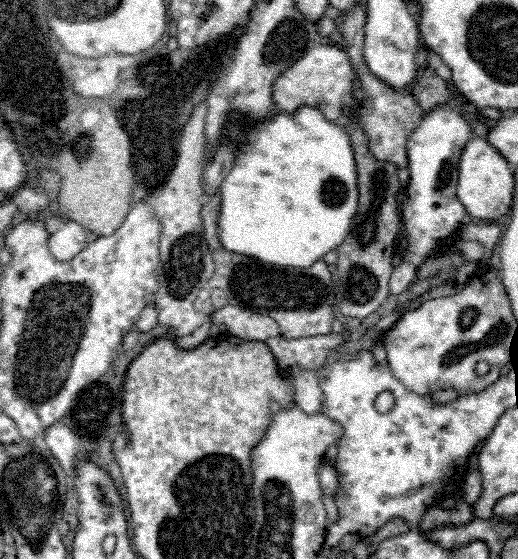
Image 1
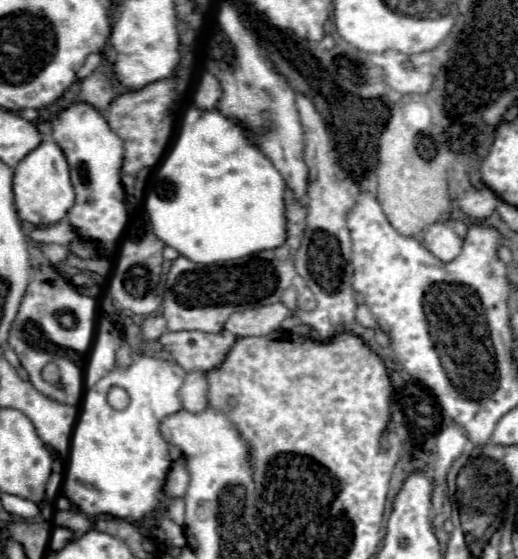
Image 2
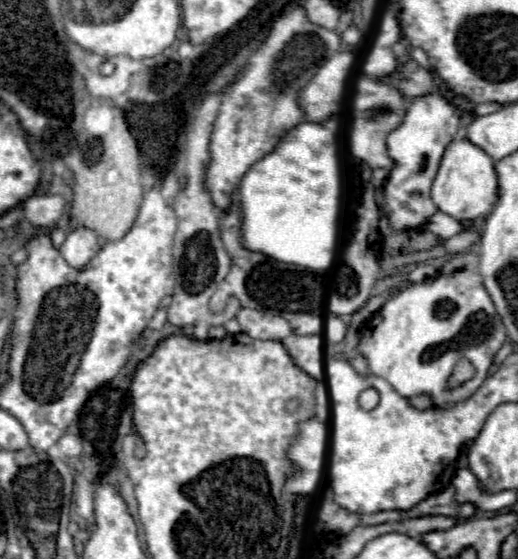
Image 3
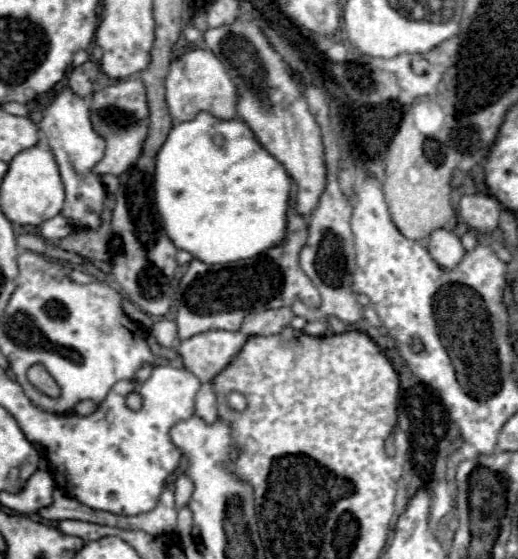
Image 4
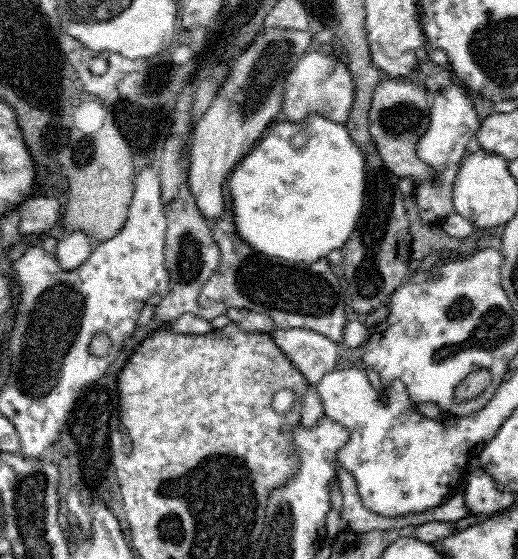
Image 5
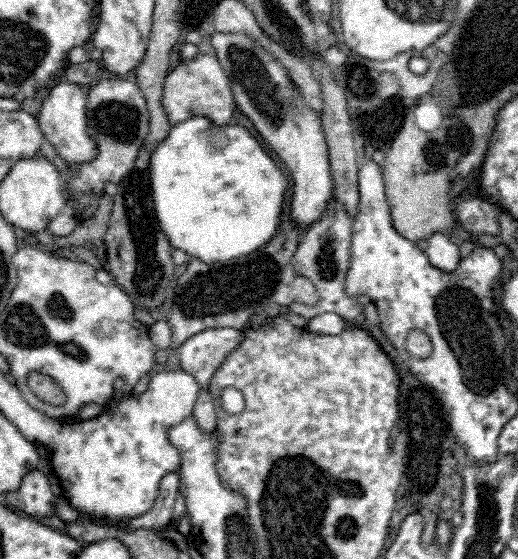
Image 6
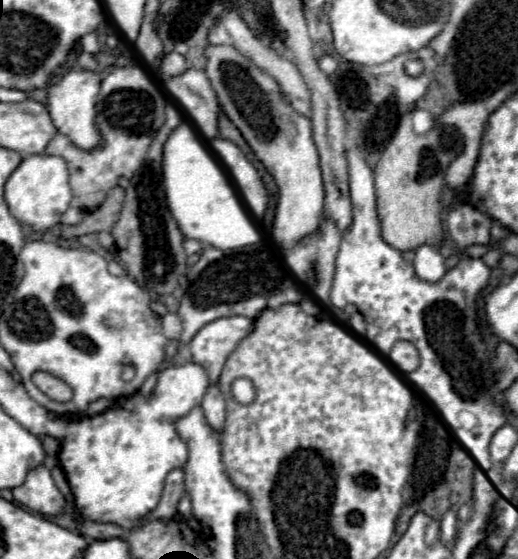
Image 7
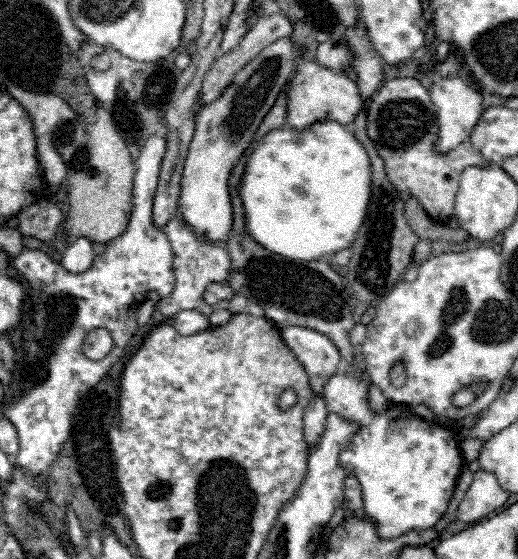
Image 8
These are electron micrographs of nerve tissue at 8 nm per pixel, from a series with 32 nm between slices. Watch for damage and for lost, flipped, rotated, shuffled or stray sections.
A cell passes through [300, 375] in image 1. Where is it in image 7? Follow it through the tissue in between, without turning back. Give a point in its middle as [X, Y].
[214, 407]

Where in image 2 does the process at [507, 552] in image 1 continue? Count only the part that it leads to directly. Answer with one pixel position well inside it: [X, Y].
[14, 553]

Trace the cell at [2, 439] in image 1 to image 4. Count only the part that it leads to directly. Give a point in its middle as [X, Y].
[515, 432]

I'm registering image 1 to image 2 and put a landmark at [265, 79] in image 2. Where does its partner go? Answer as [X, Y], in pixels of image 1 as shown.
[233, 84]

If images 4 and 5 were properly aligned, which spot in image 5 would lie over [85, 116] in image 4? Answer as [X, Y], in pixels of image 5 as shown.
[432, 116]

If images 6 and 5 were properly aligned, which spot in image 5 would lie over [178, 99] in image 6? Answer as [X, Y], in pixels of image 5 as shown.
[339, 99]

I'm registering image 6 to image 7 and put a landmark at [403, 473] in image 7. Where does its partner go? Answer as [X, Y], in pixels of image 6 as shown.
[393, 481]

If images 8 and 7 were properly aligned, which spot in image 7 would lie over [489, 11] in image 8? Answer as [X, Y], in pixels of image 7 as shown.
[40, 1]

